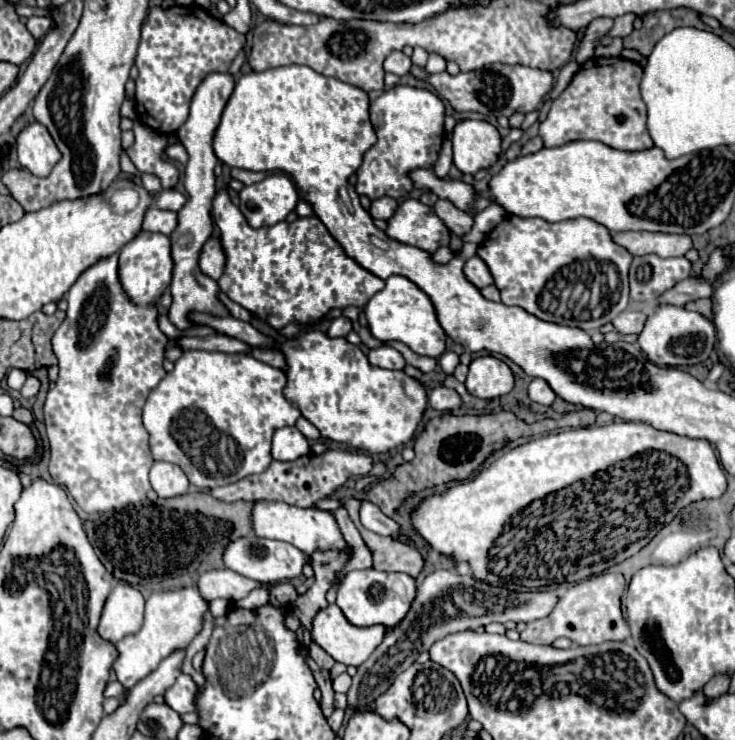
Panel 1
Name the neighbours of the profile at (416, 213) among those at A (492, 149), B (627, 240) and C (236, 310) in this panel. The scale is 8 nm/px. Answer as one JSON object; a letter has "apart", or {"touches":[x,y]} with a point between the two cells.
{"A":"apart","B":"apart","C":"apart"}

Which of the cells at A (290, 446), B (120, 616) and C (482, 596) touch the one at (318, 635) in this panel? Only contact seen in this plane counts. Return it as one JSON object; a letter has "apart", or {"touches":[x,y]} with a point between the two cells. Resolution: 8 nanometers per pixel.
{"A":"apart","B":"apart","C":{"touches":[374,649]}}

